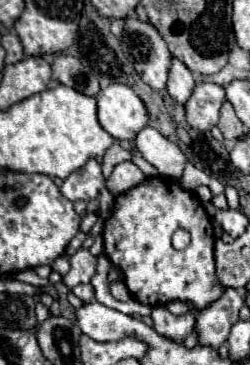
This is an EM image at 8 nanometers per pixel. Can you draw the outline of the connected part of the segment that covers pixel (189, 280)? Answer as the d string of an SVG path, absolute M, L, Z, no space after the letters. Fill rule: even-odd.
M151 176L139 186L117 194L111 216L105 220L103 242L105 256L123 272L125 286L141 304L157 306L183 300L203 310L223 292L223 288L215 288L215 230L211 216L199 196L181 188L173 178ZM177 228L191 234L191 242L185 250L175 250L171 246L171 236Z

